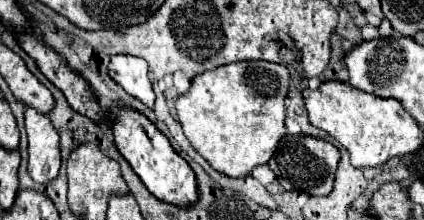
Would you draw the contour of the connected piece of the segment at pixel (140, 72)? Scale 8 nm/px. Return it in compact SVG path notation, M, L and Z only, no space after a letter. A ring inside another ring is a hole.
M111 56L109 76L131 96L141 100L145 106L153 108L155 92L147 76L147 62L135 56Z

